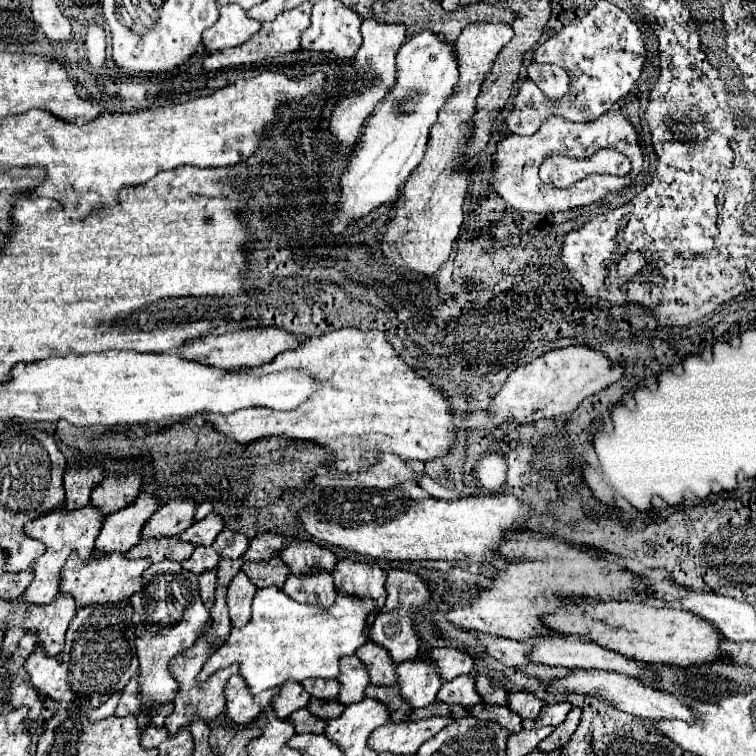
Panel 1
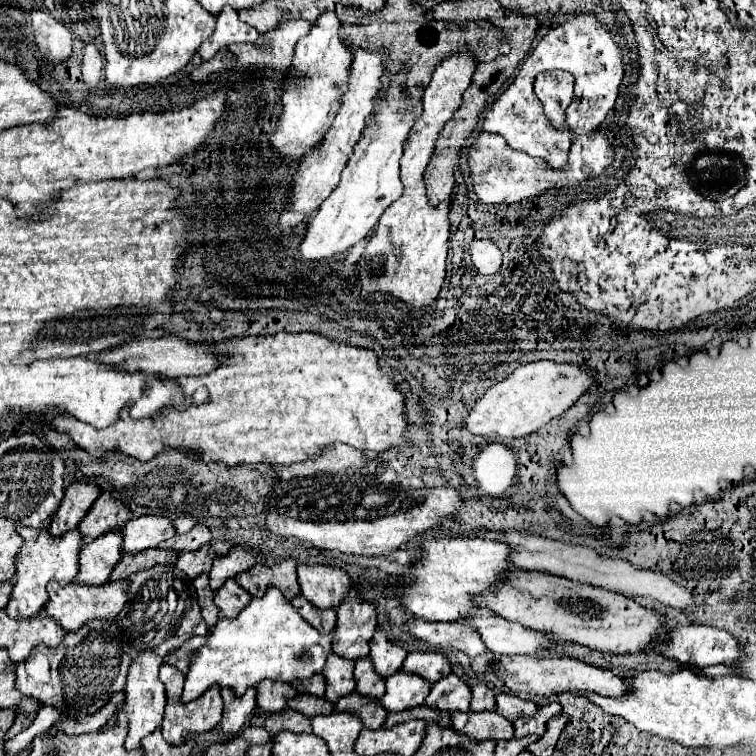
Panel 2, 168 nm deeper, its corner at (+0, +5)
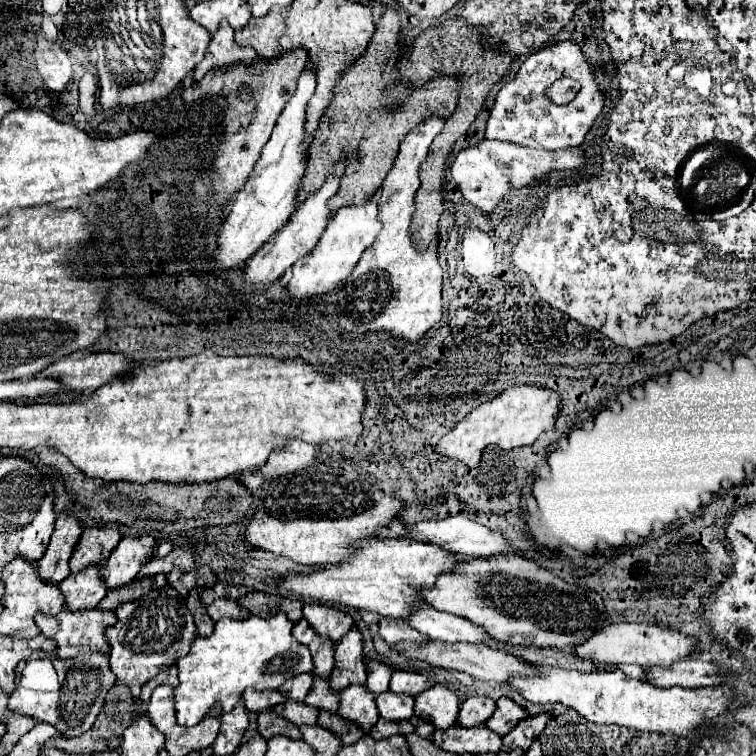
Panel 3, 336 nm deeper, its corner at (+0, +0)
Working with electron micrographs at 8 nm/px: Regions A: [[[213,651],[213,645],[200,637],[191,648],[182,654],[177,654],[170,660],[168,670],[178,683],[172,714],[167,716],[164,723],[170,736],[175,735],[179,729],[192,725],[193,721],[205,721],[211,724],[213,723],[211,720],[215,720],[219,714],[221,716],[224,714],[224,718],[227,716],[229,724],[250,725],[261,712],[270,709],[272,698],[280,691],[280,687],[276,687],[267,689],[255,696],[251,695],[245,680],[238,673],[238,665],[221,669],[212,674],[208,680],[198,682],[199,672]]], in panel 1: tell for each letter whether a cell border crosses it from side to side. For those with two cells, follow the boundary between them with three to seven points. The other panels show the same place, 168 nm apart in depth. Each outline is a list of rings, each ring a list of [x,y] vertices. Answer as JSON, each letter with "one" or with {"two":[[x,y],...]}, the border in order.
{"A":{"two":[[237,673],[224,685],[224,714]]}}

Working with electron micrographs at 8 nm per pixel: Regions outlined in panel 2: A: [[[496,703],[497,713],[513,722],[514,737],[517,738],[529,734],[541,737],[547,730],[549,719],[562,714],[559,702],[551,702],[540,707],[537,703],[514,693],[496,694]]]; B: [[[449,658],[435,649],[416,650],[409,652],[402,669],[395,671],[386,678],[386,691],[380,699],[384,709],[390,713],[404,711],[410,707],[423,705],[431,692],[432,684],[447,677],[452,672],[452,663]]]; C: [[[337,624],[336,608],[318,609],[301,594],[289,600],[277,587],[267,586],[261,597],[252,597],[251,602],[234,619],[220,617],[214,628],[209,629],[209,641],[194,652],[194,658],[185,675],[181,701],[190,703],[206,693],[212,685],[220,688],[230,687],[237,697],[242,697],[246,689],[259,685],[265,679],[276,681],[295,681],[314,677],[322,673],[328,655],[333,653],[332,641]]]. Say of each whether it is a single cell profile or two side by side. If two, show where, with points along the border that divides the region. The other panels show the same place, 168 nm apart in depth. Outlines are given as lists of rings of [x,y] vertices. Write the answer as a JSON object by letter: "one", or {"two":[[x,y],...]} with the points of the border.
{"A":{"two":[[540,707],[530,716],[520,716],[513,722]]},"B":{"two":[[402,669],[419,674],[431,684]]},"C":{"two":[[290,601],[294,608],[317,629],[327,632],[334,628]]}}

